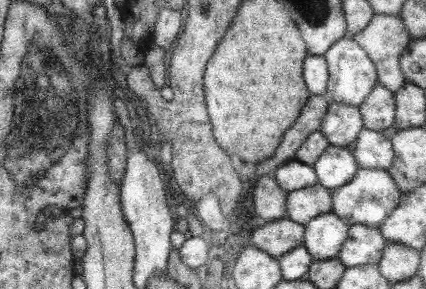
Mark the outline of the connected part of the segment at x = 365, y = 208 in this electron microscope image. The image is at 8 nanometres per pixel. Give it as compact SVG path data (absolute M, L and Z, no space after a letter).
M361 168L357 170L356 176L348 185L341 186L341 189L332 190L332 213L345 220L350 228L354 224L379 228L389 219L393 211L401 205L403 197L400 187L389 171Z

